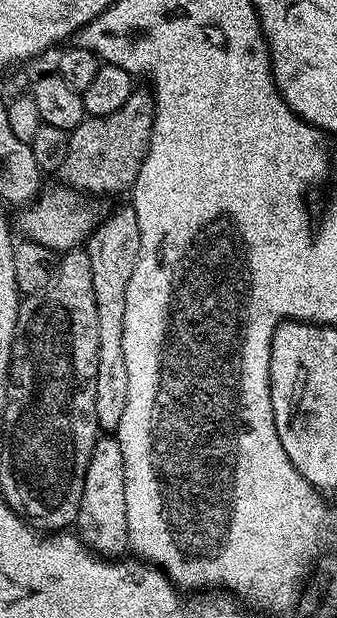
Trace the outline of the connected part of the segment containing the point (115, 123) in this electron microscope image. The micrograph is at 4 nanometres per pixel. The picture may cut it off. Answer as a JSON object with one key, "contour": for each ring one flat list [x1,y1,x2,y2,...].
{"contour":[[137,87,114,114,88,116,68,133,70,151,62,169,63,183,92,198,108,196,111,192,127,193,148,153,155,113,156,100,151,91]]}

